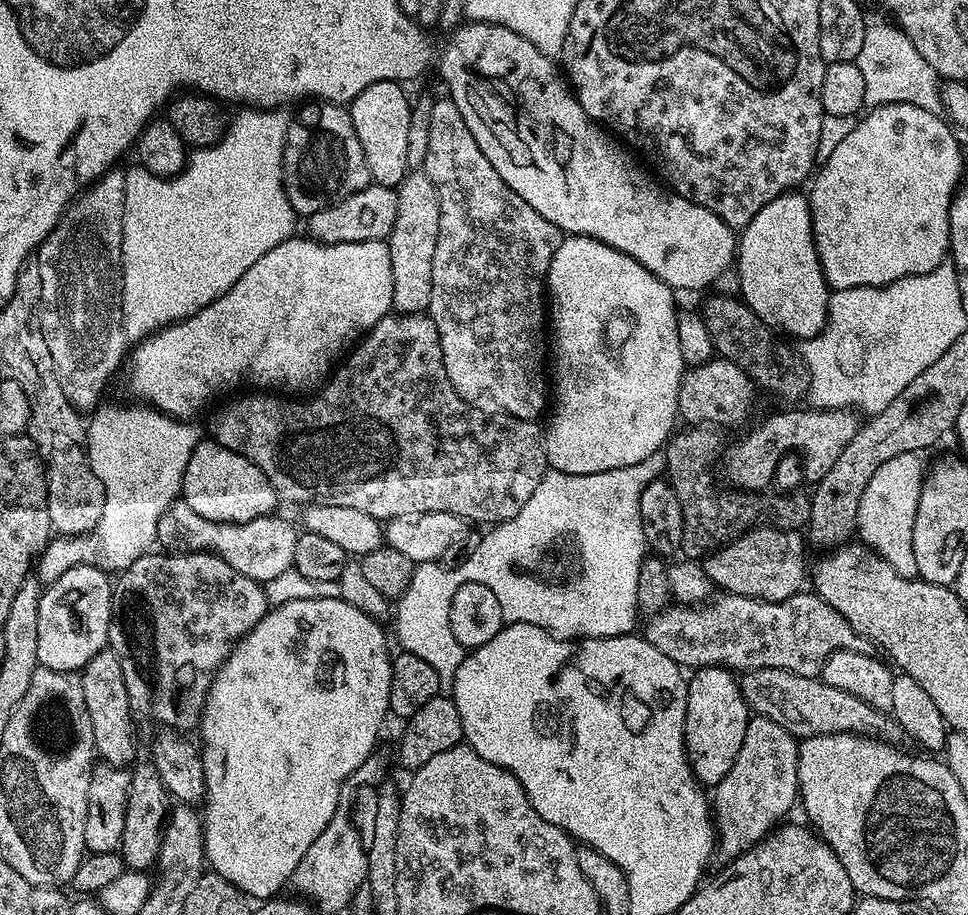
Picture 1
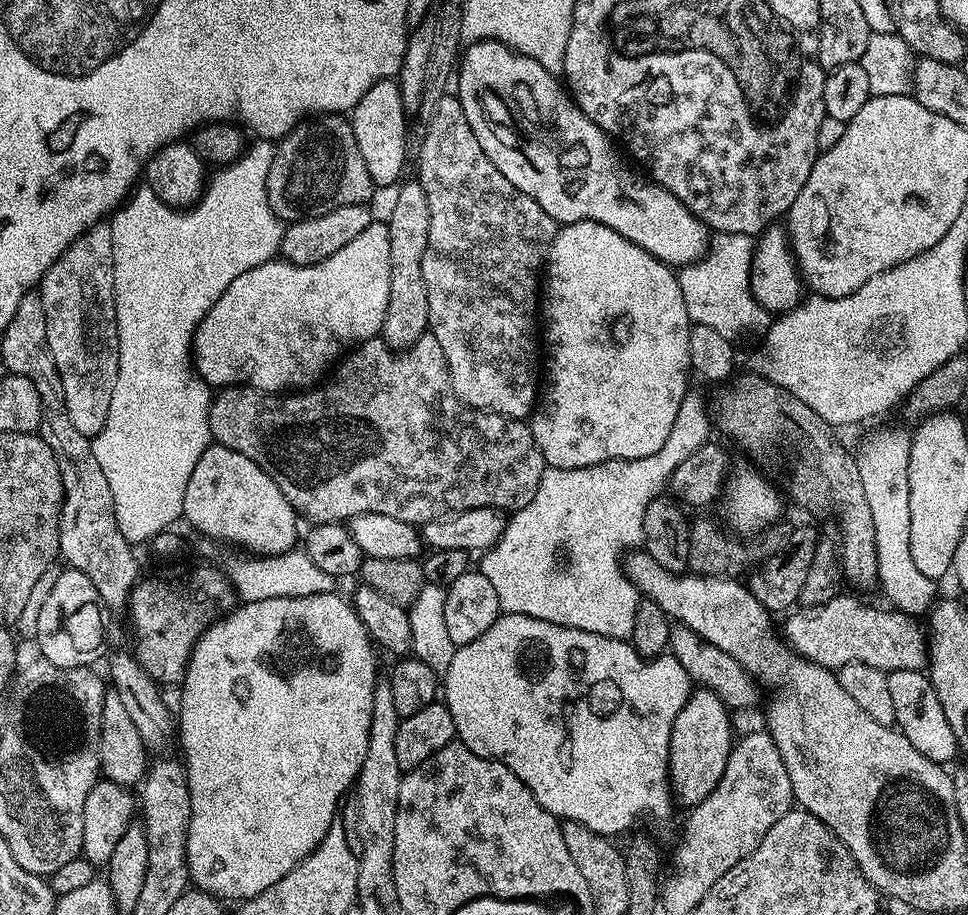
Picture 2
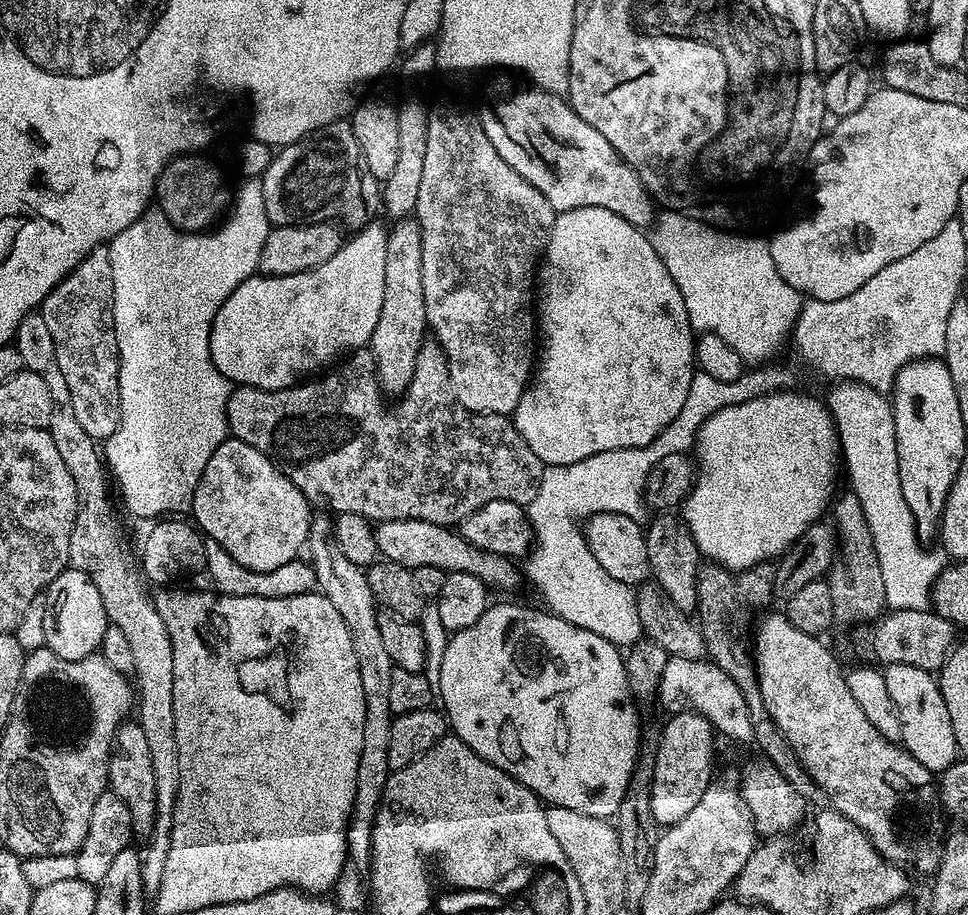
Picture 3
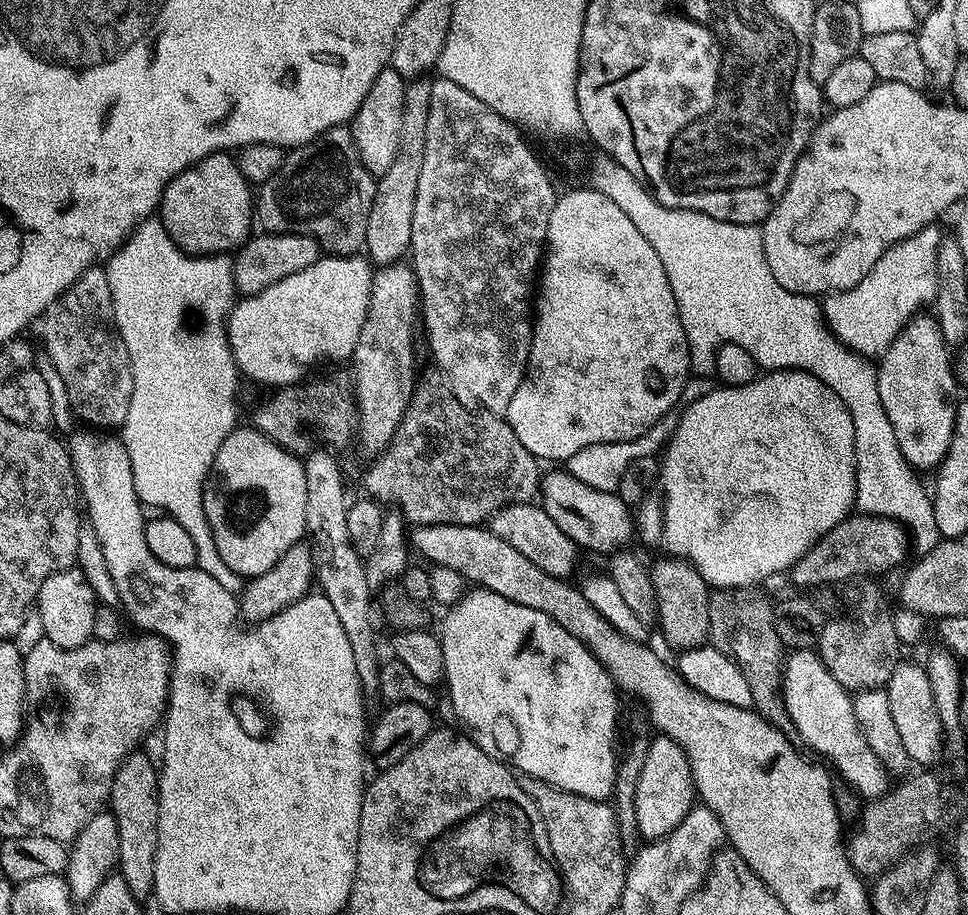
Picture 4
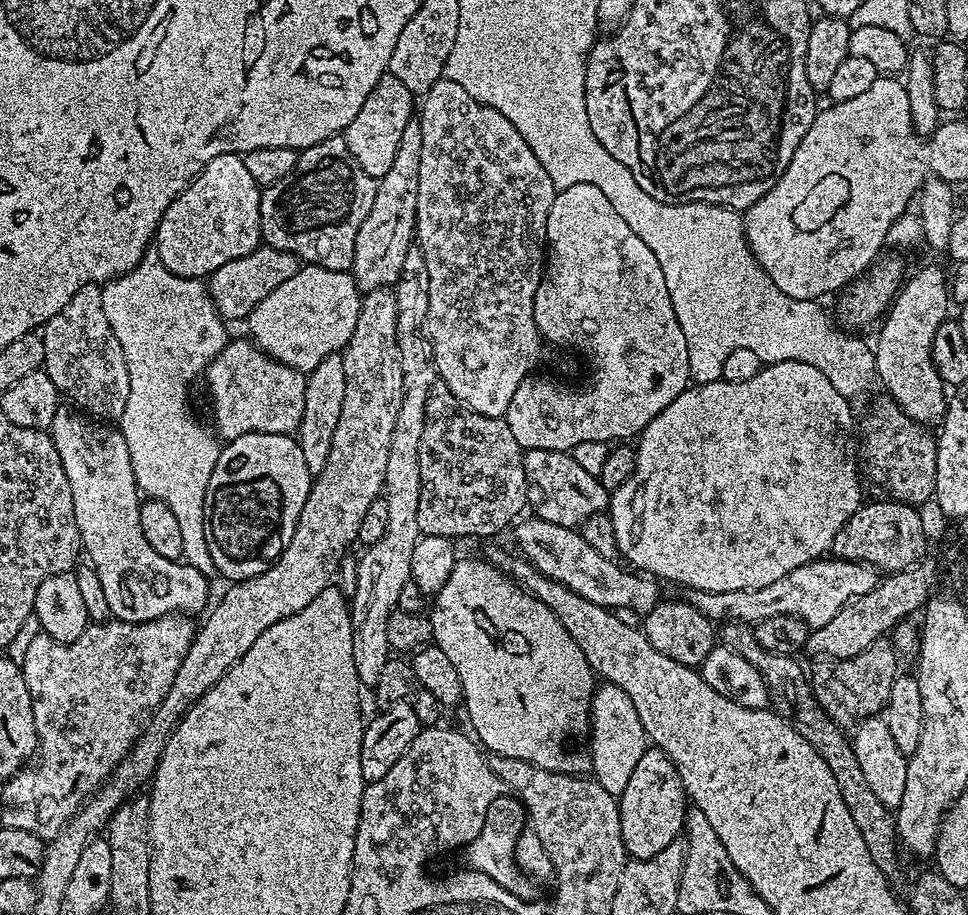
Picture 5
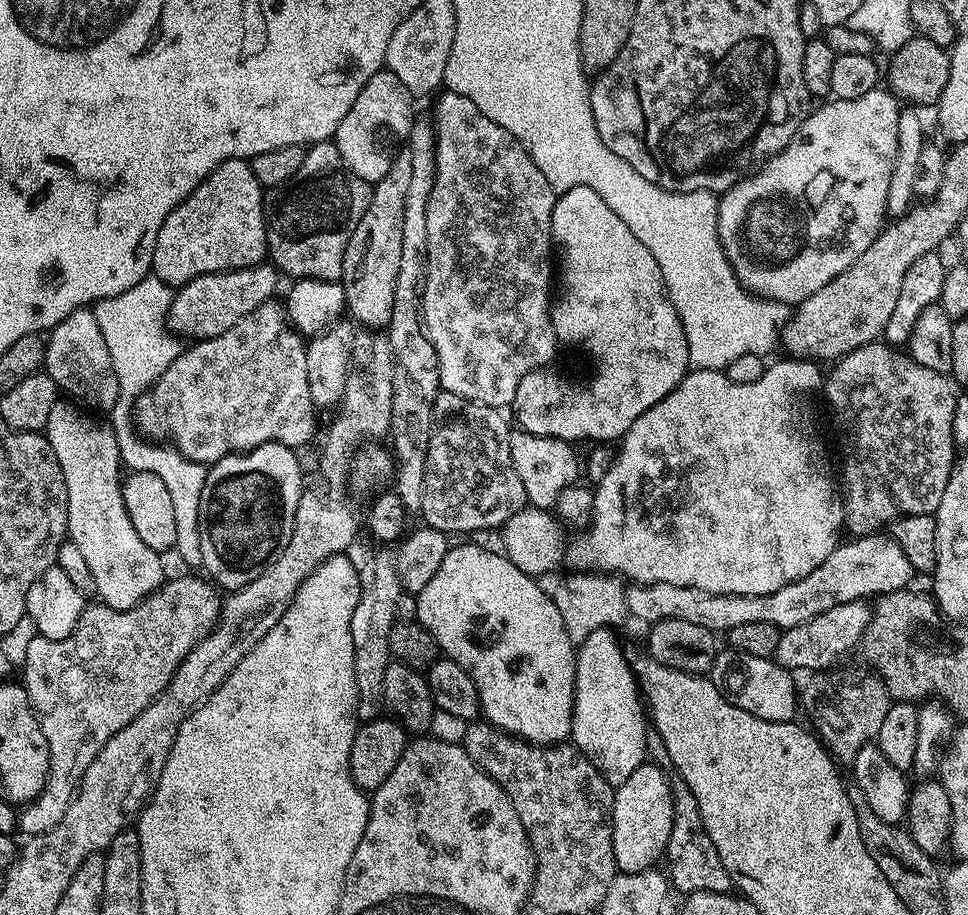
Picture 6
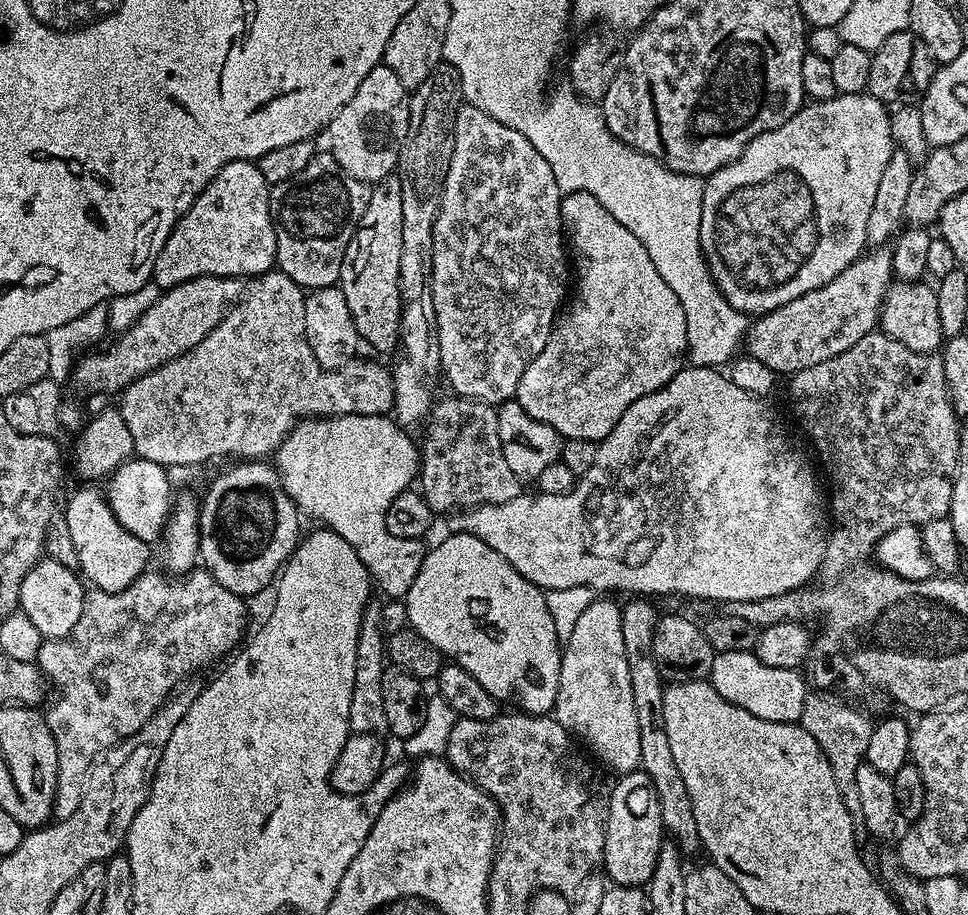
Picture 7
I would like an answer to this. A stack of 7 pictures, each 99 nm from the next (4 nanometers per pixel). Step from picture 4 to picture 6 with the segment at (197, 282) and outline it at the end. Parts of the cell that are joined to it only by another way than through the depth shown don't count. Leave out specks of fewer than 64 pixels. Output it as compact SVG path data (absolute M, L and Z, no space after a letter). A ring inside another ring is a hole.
M149 274L138 282L138 286L130 286L130 290L95 301L94 311L110 350L110 360L114 362L114 372L118 374L120 400L110 413L110 427L118 438L123 467L129 473L149 472L162 478L174 505L174 526L178 530L175 555L180 555L192 567L189 569L196 570L202 565L202 542L198 542L198 502L202 498L208 468L195 460L188 460L175 446L164 442L146 442L134 427L133 416L138 399L148 392L182 351L181 337L168 327L168 311L173 295L169 284Z

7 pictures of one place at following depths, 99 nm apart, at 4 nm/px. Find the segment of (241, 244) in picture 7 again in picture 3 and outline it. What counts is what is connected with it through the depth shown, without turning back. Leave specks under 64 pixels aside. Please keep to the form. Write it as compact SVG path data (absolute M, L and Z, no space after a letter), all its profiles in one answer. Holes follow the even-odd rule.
M185 154L171 160L156 179L155 203L181 232L211 229L230 207L230 188L224 185L225 173L219 163L211 164L200 154ZM221 172L221 173L220 173ZM224 175L224 176L223 176Z

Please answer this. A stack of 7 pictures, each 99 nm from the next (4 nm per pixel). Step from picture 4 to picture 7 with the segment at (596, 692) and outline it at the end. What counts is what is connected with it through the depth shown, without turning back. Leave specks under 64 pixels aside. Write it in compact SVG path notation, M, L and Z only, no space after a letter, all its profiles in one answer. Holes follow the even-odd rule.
M466 531L457 532L457 536L446 537L437 548L429 547L425 551L422 570L418 570L418 578L414 578L414 586L410 586L407 596L403 597L404 605L408 611L408 624L415 632L422 634L422 638L426 638L426 642L430 642L430 646L434 646L442 655L450 658L451 663L462 666L462 670L470 673L482 686L482 690L490 693L497 702L509 700L510 703L517 704L515 707L521 713L529 713L533 716L551 713L555 709L556 695L558 694L562 643L555 632L555 620L547 608L545 593L528 581L521 572L514 570L514 566L510 566L510 562L506 562L506 558L502 558L502 554L490 550L490 546L486 546L486 542L482 542L477 536L472 536Z

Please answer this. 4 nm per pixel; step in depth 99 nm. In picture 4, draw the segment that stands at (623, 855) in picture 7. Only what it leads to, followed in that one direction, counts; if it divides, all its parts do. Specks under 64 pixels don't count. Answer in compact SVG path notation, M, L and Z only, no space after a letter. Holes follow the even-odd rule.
M653 735L648 741L646 763L638 778L638 794L634 794L636 832L644 835L645 841L660 840L669 836L686 818L697 799L696 784L692 781L690 762L684 748L669 736Z

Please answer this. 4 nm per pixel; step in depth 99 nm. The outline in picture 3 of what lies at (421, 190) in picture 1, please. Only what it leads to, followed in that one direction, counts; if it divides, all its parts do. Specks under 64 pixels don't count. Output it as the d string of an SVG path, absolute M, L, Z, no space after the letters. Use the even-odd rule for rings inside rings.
M405 218L395 221L388 234L382 314L378 314L378 326L374 326L370 341L370 351L376 363L376 378L385 393L402 394L408 389L428 331L426 298L422 298L422 230L417 220Z

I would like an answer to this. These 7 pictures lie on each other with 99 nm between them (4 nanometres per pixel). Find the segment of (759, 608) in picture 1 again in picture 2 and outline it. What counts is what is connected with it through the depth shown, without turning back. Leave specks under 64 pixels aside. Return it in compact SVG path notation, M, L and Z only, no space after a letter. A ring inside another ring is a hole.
M841 594L830 598L830 602L819 604L813 608L800 606L789 611L783 617L785 620L782 636L788 647L793 648L802 658L806 658L823 668L839 670L850 662L862 662L866 666L874 666L886 673L894 670L918 672L927 669L928 638L921 621L917 617L908 615L907 612L884 608L875 608L872 604L863 604L856 596Z

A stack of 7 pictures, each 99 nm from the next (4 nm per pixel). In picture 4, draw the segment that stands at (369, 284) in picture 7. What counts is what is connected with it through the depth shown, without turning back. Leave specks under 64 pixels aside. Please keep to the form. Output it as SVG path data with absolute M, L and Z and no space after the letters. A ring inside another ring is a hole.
M417 78L406 83L406 102L402 102L402 138L398 138L398 155L386 174L376 181L374 206L370 206L370 222L366 222L366 238L363 251L373 265L394 264L409 255L412 243L410 230L414 226L414 198L418 194L418 177L422 175L422 158L426 154L426 125L430 119L430 86L432 80Z

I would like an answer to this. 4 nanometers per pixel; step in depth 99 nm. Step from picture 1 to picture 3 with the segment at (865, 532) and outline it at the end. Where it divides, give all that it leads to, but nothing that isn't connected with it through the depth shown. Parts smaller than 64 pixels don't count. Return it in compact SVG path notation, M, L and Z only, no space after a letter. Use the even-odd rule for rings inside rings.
M849 380L847 382L836 382L831 385L832 393L826 396L826 403L828 411L832 414L832 420L836 423L836 433L840 436L840 451L842 453L842 464L846 469L846 476L848 472L848 480L852 483L850 492L857 496L858 502L861 503L862 510L865 512L866 522L869 523L870 534L873 535L874 549L878 554L879 565L882 566L883 588L886 589L886 604L892 610L922 610L928 608L932 599L932 588L936 584L936 577L944 571L946 567L946 560L943 555L928 556L925 545L922 543L919 534L916 532L916 524L914 514L911 513L910 506L906 504L906 500L902 496L902 487L899 481L898 470L898 451L897 443L895 442L895 416L892 413L891 399L885 393L879 392L877 388L872 388L868 384L859 384L856 380Z

